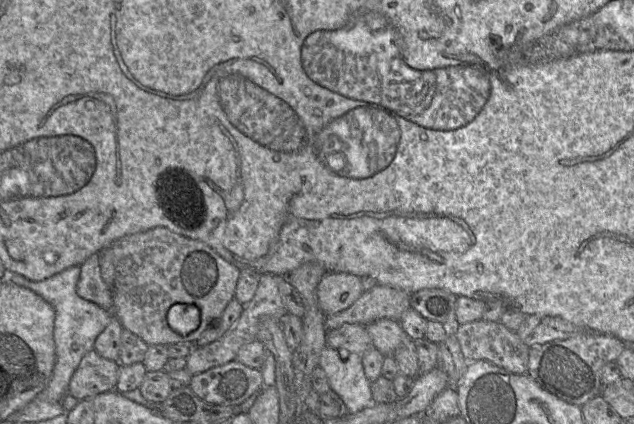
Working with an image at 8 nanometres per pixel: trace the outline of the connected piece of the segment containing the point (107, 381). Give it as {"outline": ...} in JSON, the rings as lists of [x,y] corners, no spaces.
{"outline":[[[92,349],[74,371],[68,393],[81,401],[116,389],[120,365],[118,361],[103,358]]]}

